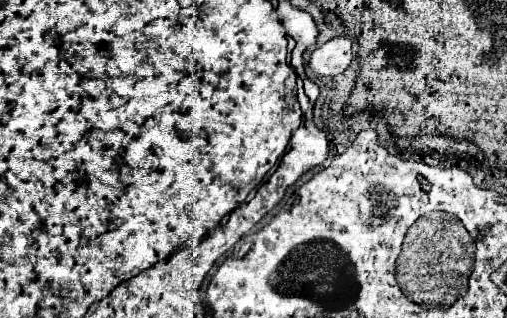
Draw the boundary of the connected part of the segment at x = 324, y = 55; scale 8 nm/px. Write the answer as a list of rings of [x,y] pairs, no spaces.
[[[333,37],[311,53],[309,67],[315,75],[339,75],[351,63],[351,39]]]

